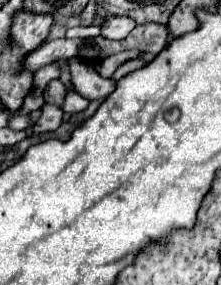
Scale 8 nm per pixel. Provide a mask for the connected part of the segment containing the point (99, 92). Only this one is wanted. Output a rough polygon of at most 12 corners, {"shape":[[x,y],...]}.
{"shape":[[71,60],[71,84],[87,100],[103,100],[113,80],[83,60]]}

